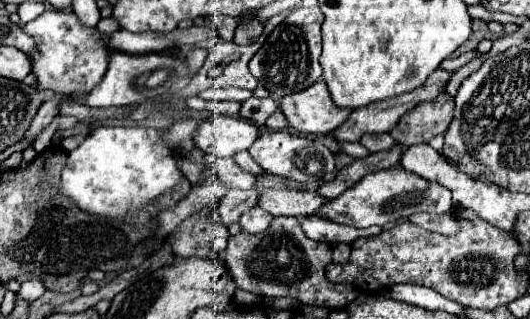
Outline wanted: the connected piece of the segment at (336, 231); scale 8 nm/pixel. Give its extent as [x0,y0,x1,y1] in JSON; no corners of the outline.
[301,216,381,244]

